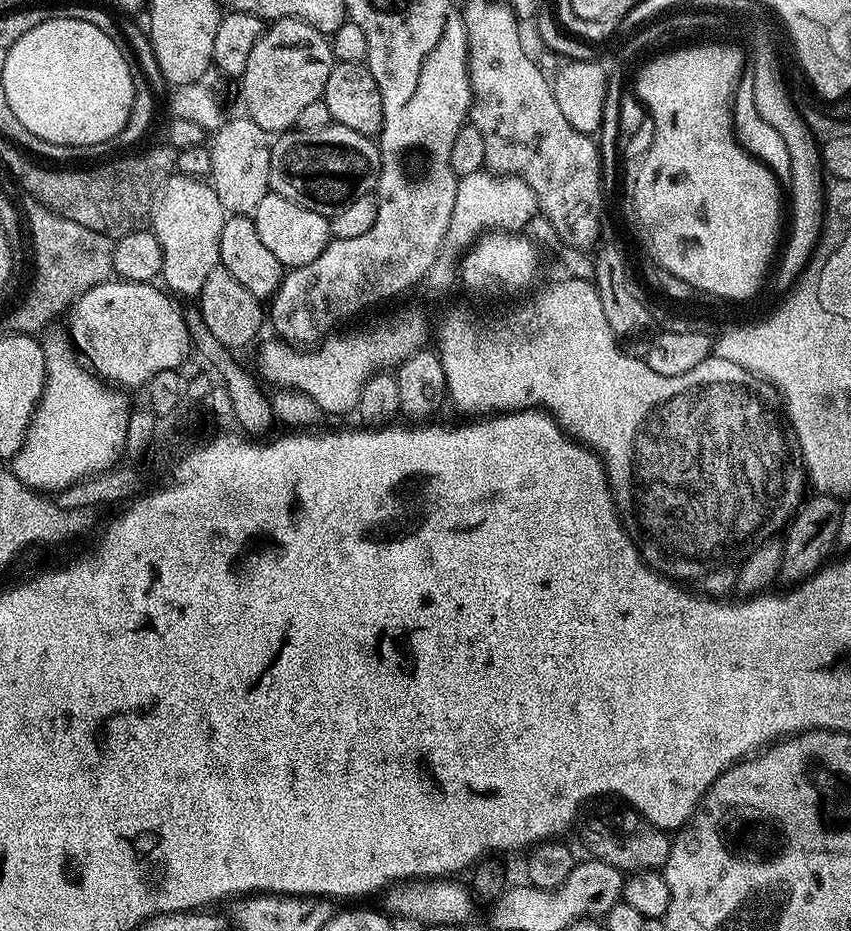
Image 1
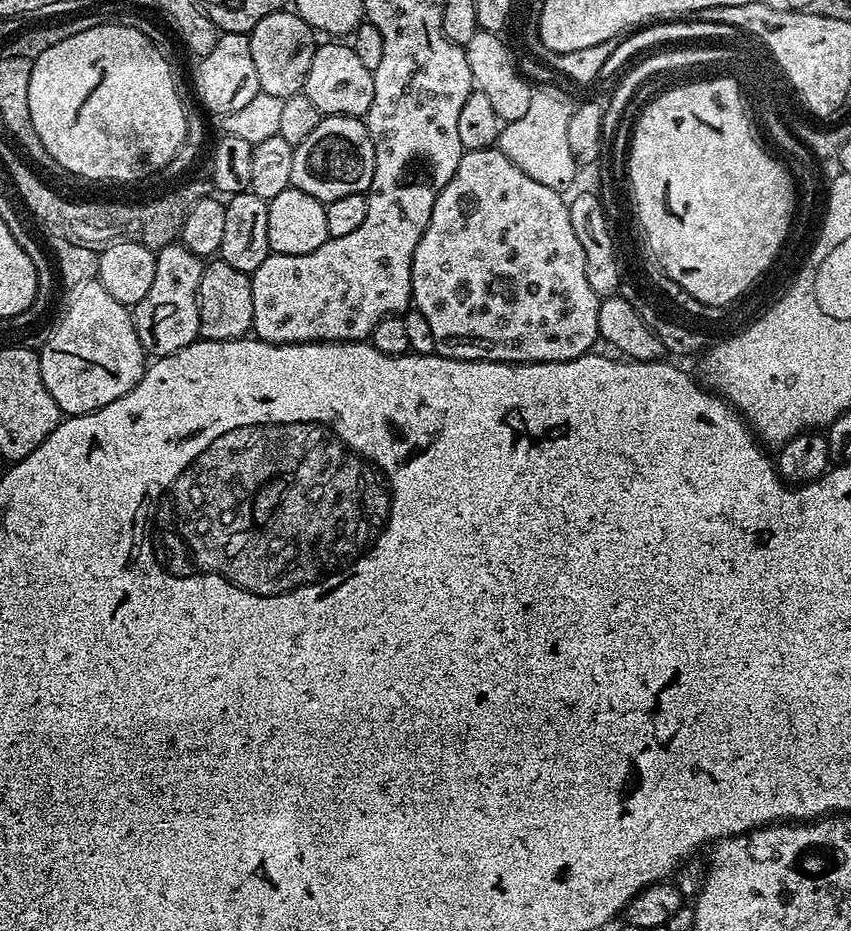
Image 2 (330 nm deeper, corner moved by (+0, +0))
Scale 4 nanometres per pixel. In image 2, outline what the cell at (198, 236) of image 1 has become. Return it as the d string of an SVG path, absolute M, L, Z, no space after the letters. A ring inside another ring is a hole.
M179 242L167 244L156 252L154 283L150 286L150 294L146 294L146 298L131 309L138 342L142 342L149 357L169 356L182 350L182 346L190 346L200 339L198 286L202 282L204 266L205 261L201 257Z

